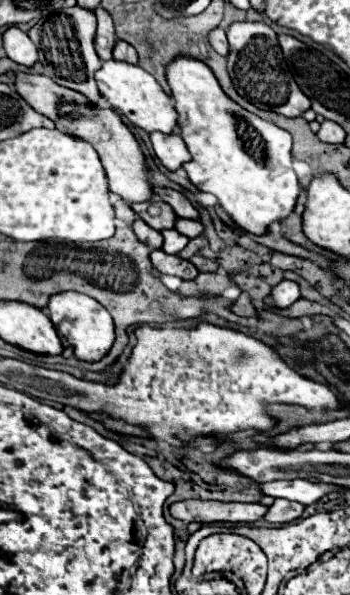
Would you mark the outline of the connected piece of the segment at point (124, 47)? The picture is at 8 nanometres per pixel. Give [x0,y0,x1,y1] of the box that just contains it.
[114,39,138,63]

